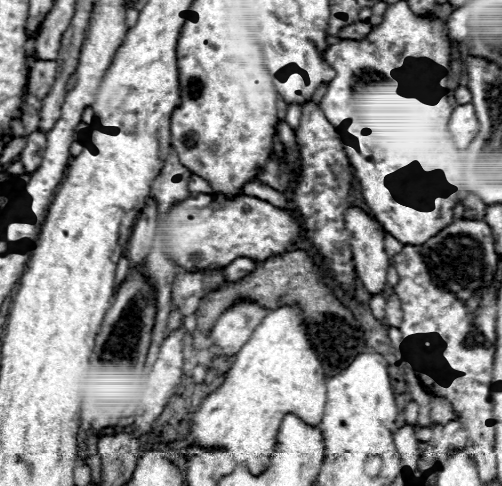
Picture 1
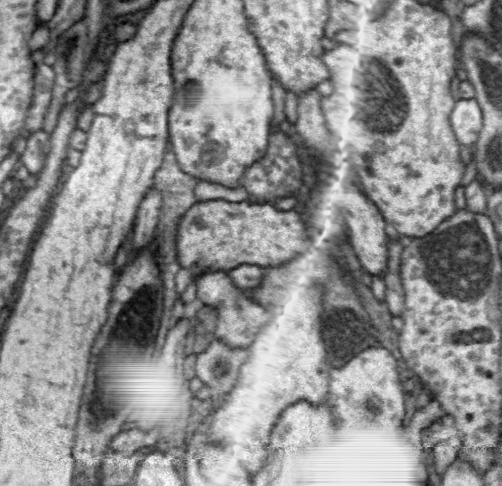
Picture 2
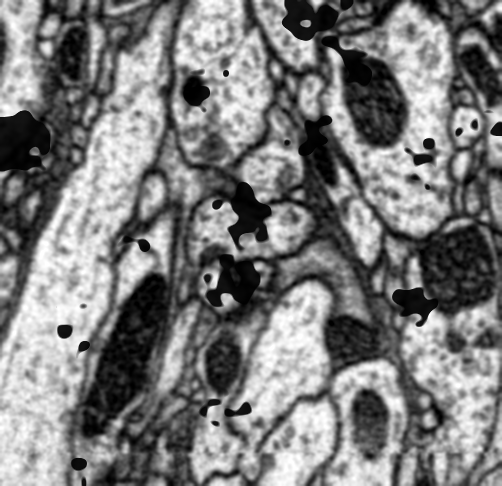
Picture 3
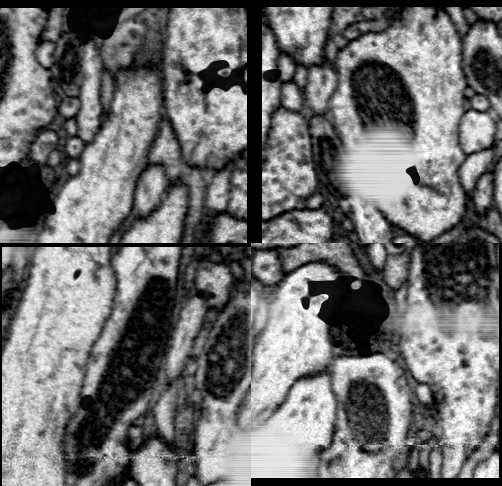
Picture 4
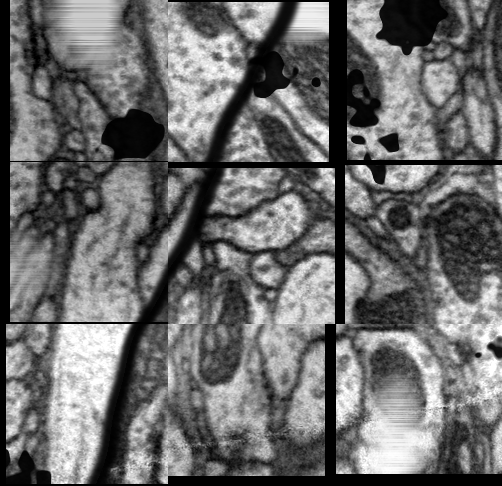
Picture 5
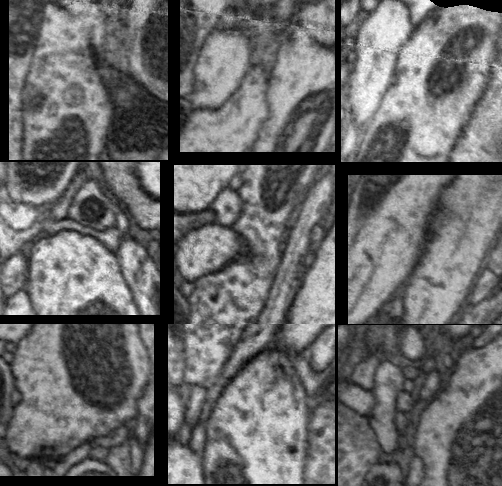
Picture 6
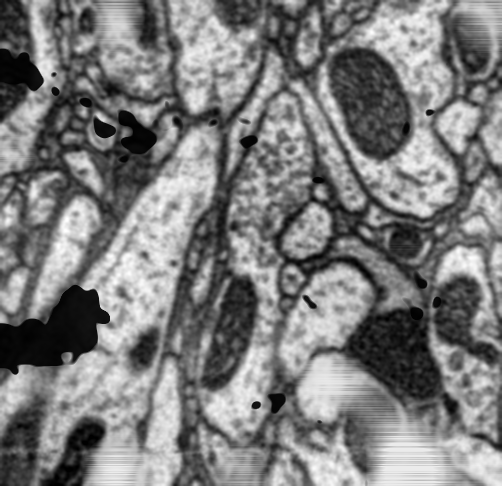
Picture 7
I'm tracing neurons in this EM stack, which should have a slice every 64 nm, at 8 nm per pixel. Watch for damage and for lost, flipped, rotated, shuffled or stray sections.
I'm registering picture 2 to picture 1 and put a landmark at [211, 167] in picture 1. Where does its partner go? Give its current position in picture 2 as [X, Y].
[209, 173]

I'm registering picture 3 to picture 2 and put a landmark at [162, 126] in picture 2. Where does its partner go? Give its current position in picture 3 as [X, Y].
[164, 120]

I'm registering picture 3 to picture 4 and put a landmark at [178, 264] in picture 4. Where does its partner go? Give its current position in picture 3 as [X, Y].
[177, 260]

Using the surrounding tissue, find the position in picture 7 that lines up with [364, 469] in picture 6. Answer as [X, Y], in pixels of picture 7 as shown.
[109, 36]

